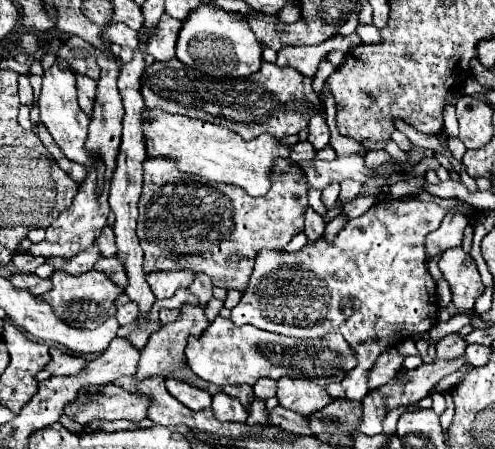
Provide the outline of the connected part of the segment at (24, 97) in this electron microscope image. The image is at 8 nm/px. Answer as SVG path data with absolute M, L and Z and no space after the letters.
M20 74L18 84L18 93L21 105L31 106L33 103L33 89L28 76Z

